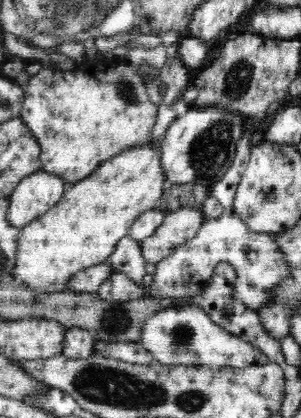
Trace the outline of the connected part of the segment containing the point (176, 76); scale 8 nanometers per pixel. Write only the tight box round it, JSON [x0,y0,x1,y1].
[159,56,191,106]

